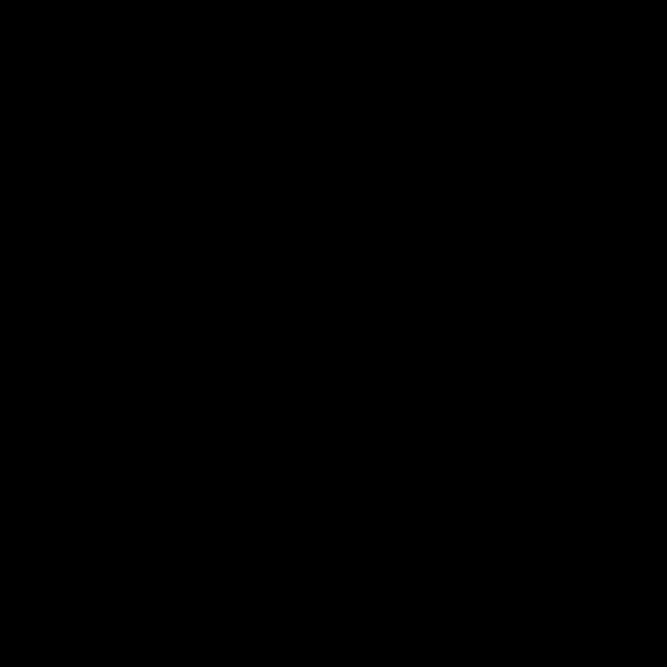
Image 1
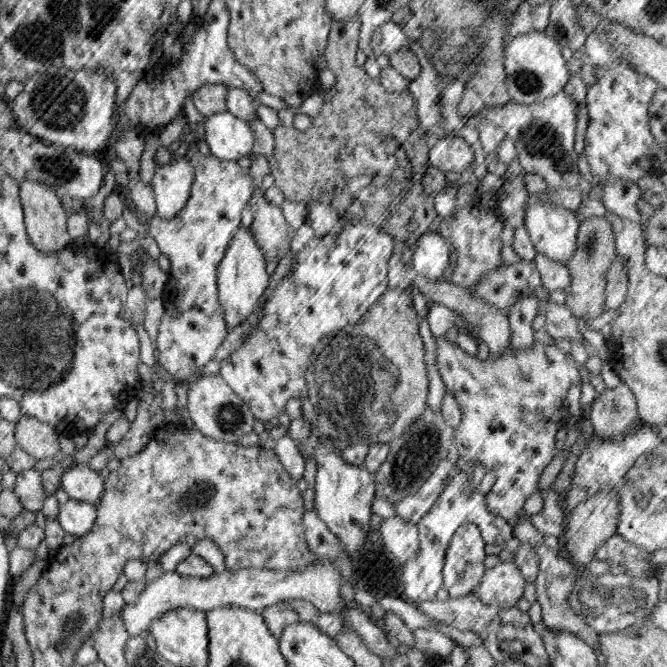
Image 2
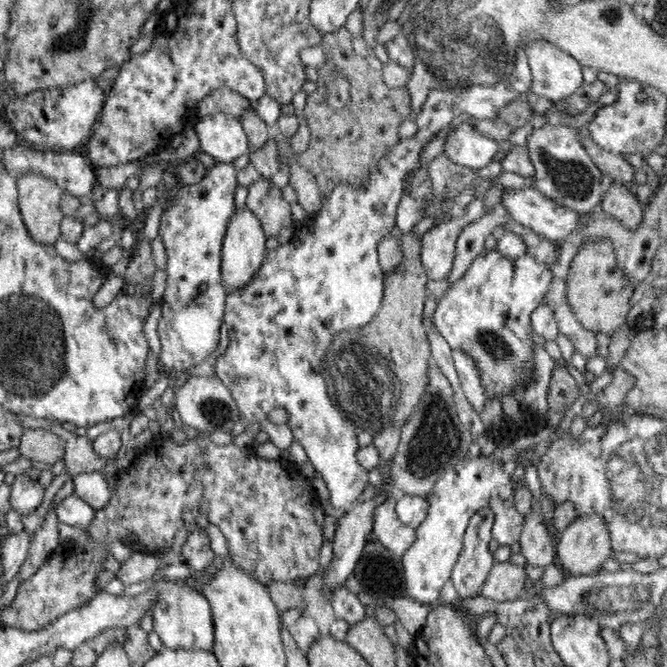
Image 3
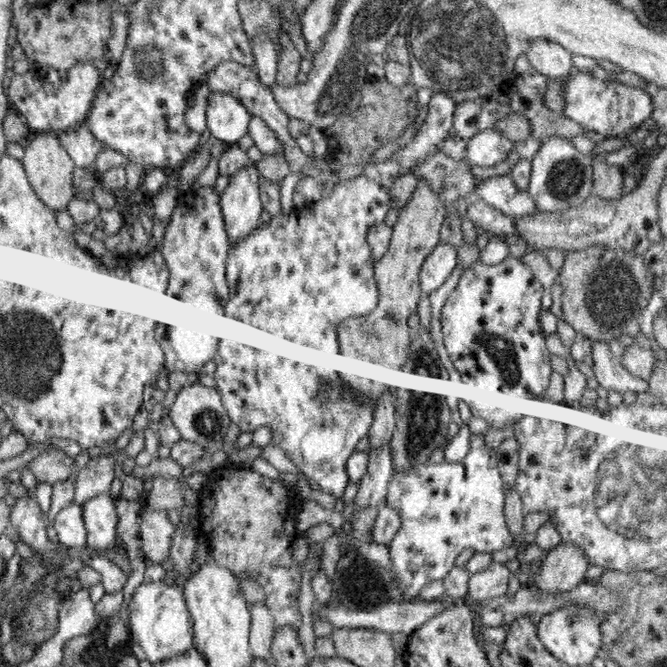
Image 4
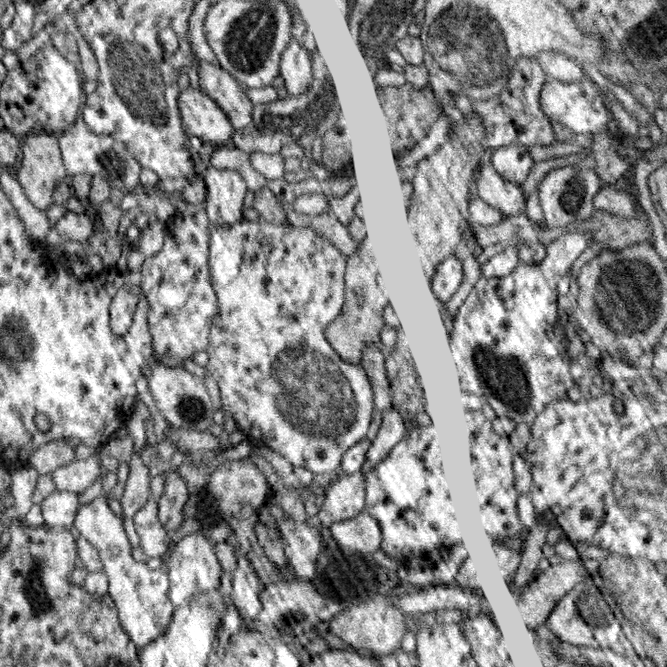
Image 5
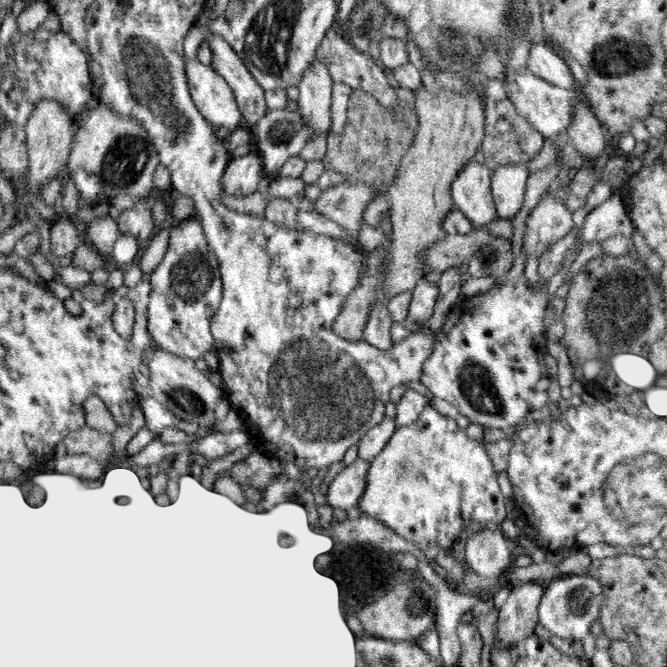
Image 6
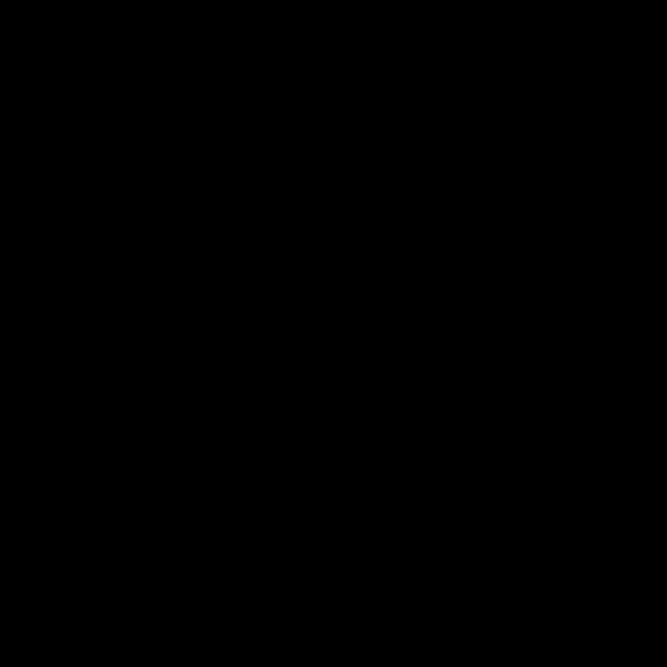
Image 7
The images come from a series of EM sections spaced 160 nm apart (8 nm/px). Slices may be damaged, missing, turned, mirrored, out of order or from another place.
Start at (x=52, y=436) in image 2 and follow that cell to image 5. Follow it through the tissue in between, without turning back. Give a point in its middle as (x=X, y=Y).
(x=48, y=457)

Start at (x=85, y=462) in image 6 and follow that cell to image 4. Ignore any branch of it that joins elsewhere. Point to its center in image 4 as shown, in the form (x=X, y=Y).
(x=97, y=478)

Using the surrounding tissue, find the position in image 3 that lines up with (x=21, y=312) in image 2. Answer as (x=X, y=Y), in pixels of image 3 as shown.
(x=14, y=317)

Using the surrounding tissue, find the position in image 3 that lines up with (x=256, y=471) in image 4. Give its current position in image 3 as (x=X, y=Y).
(x=260, y=457)

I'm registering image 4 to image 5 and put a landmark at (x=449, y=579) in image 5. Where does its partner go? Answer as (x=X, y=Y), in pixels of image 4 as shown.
(x=455, y=584)

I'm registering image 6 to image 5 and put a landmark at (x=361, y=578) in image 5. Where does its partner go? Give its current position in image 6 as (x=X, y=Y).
(x=382, y=573)

